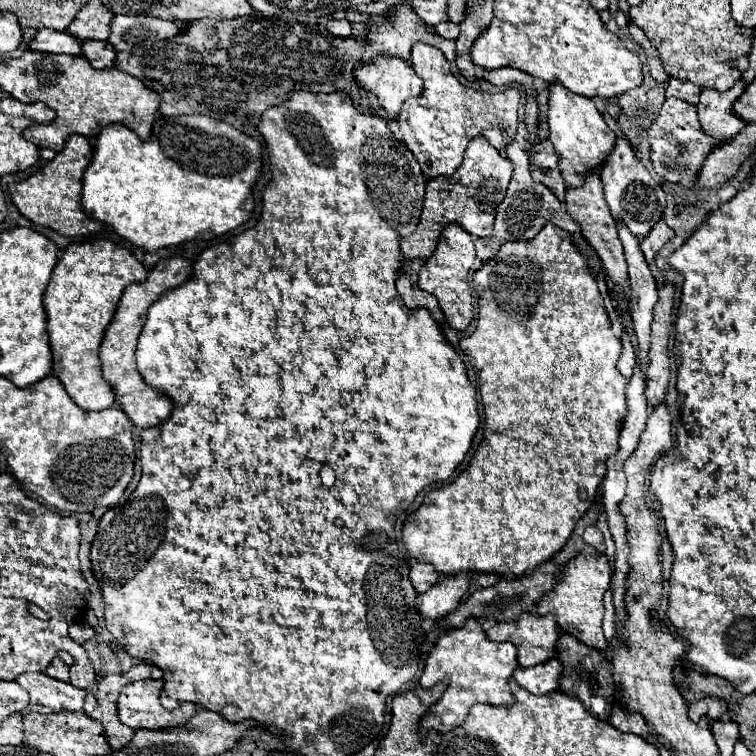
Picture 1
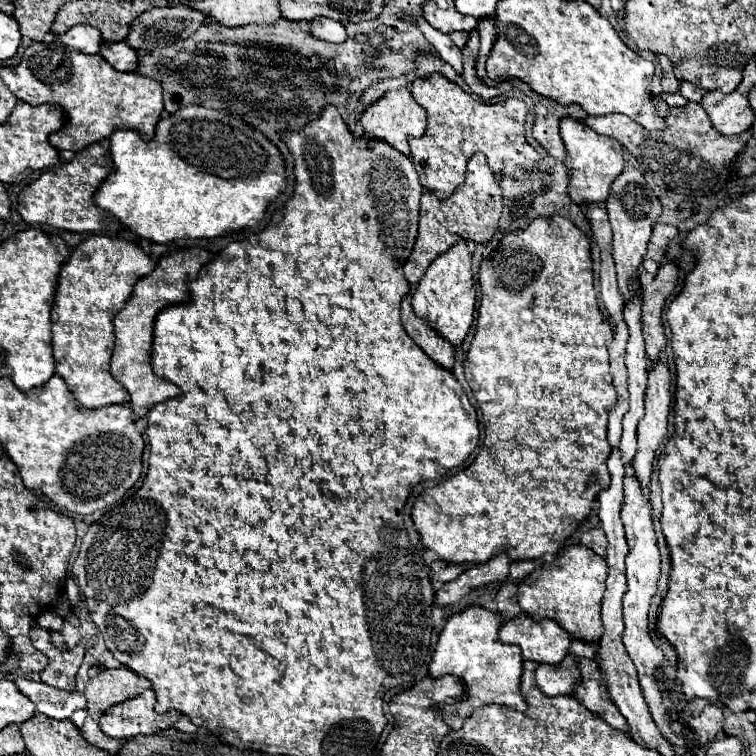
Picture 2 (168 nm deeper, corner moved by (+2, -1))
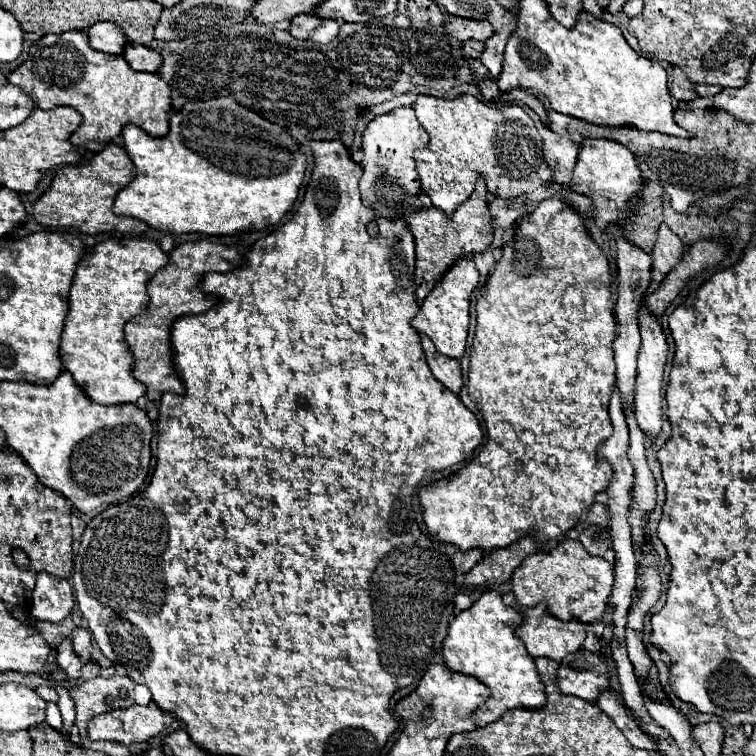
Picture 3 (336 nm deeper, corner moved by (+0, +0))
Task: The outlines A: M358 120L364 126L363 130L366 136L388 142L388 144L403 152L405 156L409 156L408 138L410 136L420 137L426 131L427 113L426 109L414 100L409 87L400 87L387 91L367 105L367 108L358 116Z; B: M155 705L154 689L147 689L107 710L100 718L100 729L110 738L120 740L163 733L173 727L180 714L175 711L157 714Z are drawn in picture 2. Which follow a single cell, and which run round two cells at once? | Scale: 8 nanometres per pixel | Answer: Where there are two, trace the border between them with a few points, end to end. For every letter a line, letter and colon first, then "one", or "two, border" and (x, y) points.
A: one
B: one

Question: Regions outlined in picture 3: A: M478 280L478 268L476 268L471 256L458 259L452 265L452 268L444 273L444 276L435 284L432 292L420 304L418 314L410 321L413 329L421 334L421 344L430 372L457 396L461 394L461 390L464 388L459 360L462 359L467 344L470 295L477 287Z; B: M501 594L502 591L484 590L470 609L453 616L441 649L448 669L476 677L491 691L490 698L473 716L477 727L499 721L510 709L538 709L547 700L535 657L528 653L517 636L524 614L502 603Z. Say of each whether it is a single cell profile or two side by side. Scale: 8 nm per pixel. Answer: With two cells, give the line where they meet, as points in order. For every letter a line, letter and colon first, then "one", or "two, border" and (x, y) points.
A: two, border (421, 334), (425, 334), (442, 354), (458, 360)
B: one

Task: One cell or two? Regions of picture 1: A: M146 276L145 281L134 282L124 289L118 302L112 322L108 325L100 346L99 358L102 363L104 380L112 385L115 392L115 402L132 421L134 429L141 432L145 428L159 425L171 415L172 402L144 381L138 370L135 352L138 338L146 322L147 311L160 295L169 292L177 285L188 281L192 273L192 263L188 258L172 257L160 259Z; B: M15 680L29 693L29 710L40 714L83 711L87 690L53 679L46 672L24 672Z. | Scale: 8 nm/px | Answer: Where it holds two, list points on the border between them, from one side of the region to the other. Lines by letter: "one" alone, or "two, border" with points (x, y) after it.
A: one
B: one

